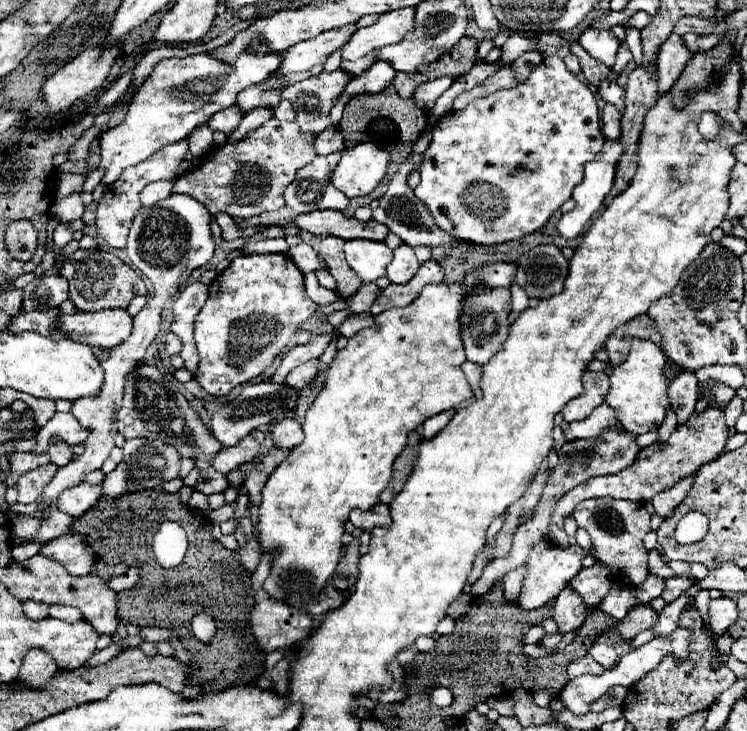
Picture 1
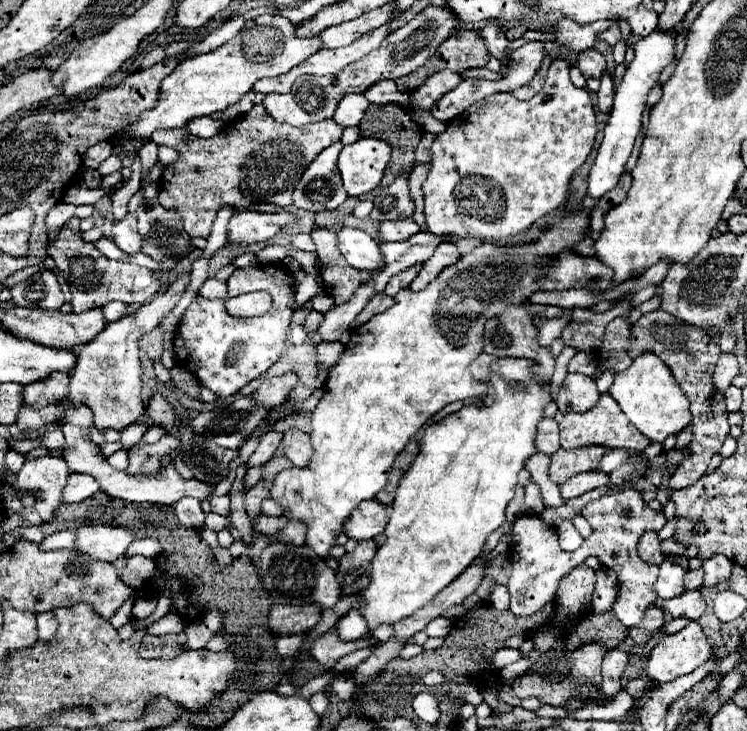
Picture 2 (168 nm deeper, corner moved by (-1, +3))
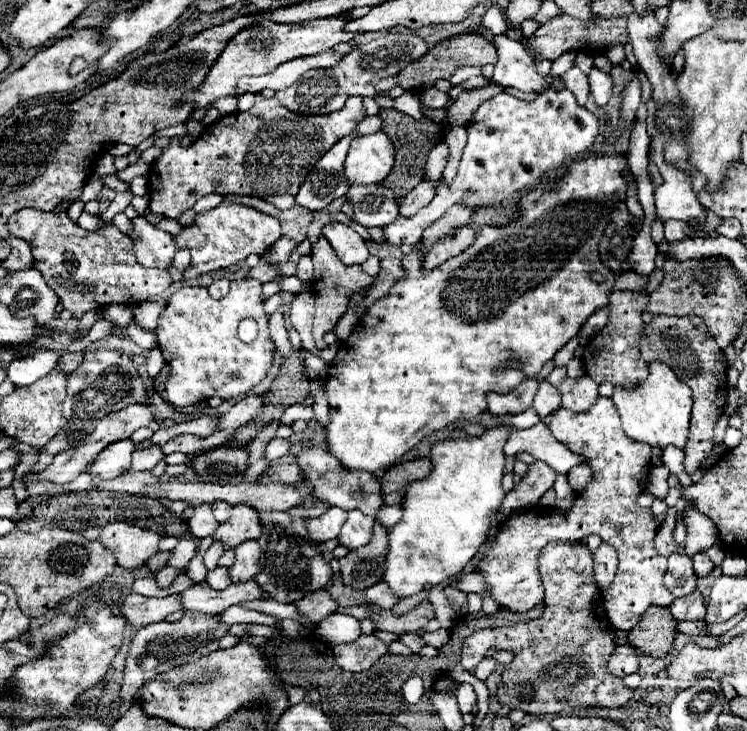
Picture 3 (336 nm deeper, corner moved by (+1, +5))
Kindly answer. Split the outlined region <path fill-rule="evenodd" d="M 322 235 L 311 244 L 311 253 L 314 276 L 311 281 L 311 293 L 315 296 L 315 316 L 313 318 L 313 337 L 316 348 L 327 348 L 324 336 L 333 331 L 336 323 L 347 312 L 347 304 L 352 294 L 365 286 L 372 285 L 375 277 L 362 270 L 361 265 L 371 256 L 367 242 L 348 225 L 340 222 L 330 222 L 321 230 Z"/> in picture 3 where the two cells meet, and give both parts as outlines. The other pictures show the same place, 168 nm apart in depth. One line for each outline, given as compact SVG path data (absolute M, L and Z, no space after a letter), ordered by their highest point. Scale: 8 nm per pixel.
M330 222L321 232L336 251L337 257L347 266L362 265L371 256L367 242L348 225Z
M324 235L318 236L318 240L311 244L311 253L314 276L311 281L311 293L315 296L315 316L313 318L313 337L316 348L323 350L327 348L324 336L328 331L333 331L336 323L347 312L347 304L352 294L365 286L372 285L375 277L370 276L362 270L361 265L347 266L337 257L336 251L328 243Z

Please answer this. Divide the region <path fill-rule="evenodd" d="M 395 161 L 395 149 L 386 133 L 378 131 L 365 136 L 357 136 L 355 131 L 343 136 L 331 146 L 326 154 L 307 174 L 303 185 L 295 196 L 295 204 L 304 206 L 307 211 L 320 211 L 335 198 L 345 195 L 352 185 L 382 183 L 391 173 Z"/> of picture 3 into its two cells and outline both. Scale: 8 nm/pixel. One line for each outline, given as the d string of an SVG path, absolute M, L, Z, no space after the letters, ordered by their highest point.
M355 131L343 136L326 151L298 189L296 205L304 206L307 211L320 211L347 193L349 184L344 179L345 158L354 138L357 138Z
M386 133L357 136L345 158L344 179L349 187L382 183L391 173L394 161L395 149Z

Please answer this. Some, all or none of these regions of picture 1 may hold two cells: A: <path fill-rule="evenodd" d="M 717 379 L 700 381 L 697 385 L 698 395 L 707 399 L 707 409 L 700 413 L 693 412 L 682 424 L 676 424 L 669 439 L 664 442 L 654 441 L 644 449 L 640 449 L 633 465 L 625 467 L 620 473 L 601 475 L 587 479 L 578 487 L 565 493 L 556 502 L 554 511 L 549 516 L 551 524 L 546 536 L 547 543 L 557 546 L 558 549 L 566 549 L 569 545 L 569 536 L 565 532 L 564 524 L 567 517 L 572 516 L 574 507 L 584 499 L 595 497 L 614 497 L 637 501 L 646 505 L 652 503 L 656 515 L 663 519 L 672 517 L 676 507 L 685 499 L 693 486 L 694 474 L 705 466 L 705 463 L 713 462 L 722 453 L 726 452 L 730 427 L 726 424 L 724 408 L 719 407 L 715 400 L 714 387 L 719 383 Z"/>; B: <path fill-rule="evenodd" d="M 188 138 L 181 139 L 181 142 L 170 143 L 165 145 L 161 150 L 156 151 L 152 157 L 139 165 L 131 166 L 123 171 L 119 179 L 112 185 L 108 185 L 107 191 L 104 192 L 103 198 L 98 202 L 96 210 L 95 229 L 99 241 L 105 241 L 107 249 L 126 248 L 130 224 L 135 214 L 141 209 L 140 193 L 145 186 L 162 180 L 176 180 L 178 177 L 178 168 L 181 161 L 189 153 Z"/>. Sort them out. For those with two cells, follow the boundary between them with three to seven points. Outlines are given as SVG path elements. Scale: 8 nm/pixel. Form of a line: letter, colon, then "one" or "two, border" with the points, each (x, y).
A: two, border (693, 476), (684, 476), (667, 490), (658, 492), (651, 501)
B: one

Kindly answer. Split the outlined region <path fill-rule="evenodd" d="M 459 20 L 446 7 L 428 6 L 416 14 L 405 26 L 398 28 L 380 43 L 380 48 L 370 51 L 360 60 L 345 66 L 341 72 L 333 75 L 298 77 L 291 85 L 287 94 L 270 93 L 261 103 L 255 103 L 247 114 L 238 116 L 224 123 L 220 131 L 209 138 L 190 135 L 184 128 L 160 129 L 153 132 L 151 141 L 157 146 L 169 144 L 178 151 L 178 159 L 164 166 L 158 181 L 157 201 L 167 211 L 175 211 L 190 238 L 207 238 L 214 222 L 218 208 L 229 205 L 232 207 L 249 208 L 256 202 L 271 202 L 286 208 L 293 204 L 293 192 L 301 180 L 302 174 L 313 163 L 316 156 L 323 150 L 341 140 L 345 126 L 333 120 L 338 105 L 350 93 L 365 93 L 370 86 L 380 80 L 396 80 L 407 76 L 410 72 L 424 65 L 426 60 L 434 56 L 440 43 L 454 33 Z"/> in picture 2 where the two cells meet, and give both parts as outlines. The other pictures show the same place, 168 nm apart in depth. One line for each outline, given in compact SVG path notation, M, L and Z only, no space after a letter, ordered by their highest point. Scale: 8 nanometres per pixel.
M428 6L419 14L416 14L405 26L398 28L380 43L380 48L370 51L360 60L356 60L353 64L345 66L341 72L333 75L313 76L305 75L298 77L291 85L290 92L287 94L270 93L266 95L266 99L262 102L269 116L273 117L277 122L288 123L294 127L306 126L310 123L319 122L324 119L333 118L338 105L350 93L365 93L370 86L380 82L380 80L396 80L402 76L407 76L410 72L424 65L426 60L434 56L440 43L444 42L451 34L454 33L459 20L455 19L455 14L446 7Z
M255 103L247 114L238 116L224 123L220 131L209 138L190 135L184 128L160 129L153 132L151 141L157 146L169 144L178 151L178 159L164 166L158 181L157 201L167 211L175 211L190 238L207 238L214 222L218 208L229 205L232 207L249 208L256 202L271 202L286 208L293 204L293 192L301 180L302 174L313 163L316 156L323 150L341 140L345 126L337 124L333 118L310 123L306 126L294 127L288 123L277 122L269 116L263 103Z

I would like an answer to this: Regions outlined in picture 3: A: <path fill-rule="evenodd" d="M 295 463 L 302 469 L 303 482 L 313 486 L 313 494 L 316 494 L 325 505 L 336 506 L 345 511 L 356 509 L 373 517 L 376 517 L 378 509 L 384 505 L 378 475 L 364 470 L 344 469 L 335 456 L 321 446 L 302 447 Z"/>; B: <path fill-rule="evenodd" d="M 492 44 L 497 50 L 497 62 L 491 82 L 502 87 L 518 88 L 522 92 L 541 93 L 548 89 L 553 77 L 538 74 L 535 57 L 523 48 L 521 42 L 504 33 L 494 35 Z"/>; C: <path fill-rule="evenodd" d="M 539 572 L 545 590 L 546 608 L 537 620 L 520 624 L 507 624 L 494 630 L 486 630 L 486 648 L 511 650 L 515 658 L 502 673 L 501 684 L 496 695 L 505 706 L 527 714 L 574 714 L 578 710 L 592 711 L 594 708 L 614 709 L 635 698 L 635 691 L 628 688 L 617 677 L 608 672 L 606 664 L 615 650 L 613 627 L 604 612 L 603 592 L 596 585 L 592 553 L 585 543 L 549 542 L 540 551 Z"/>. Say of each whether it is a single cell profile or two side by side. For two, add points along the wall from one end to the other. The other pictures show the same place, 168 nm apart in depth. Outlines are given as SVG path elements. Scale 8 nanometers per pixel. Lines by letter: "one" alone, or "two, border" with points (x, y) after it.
A: one
B: one
C: one

